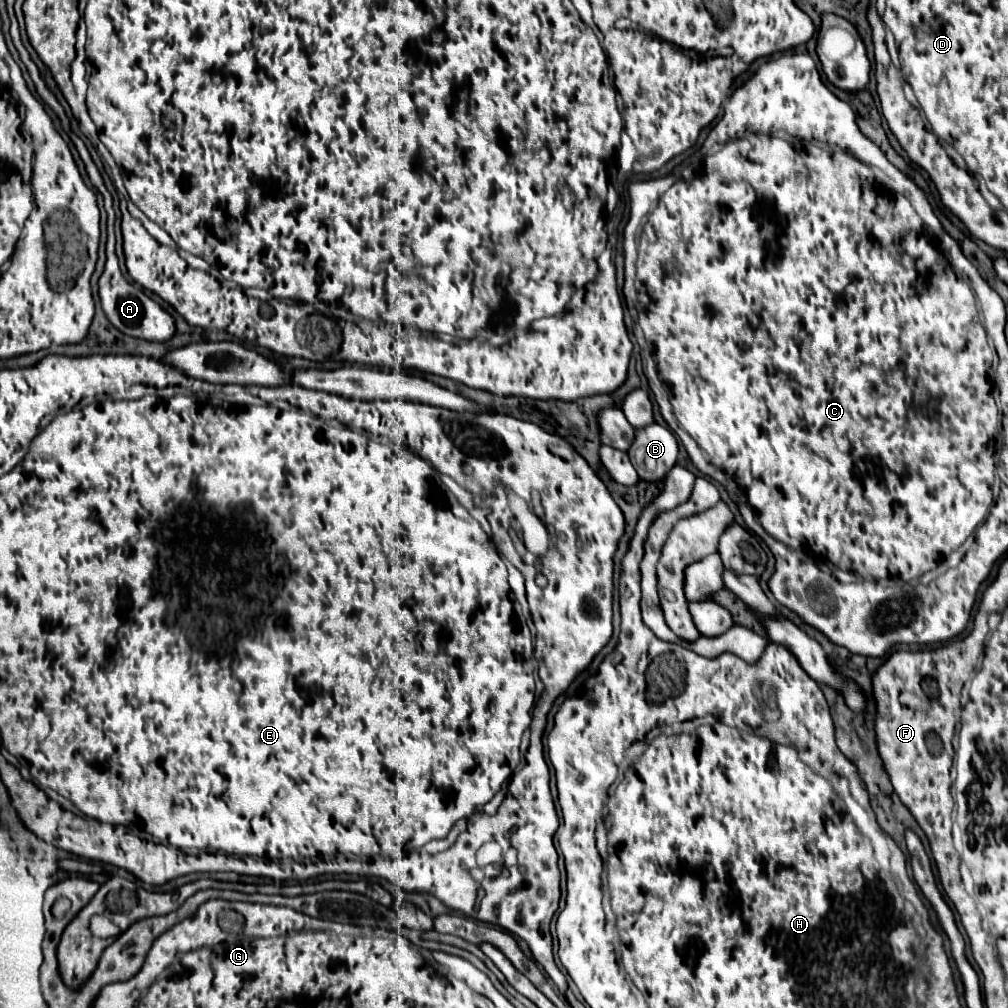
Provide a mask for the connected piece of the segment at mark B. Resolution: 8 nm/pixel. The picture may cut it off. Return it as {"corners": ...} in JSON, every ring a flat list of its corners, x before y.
{"corners":[[653,423,647,429,637,429,637,437,635,437,635,441,629,449,629,457,631,457,631,463,633,463,633,467,637,469,637,473,643,481,663,481,665,475,677,463,679,441,667,427,661,427,657,423]]}

